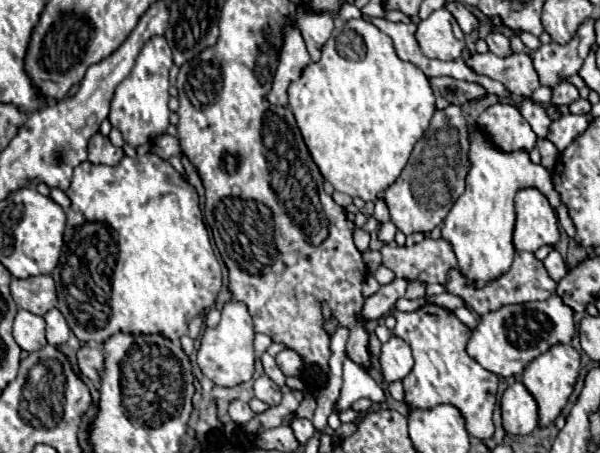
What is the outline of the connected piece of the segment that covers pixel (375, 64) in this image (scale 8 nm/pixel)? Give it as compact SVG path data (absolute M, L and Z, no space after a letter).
M351 19L337 23L333 35L321 49L321 59L309 63L301 77L289 85L289 109L295 115L315 165L335 191L361 197L363 201L377 201L381 191L399 177L413 145L429 127L435 113L435 97L421 69L397 57L389 35L367 21Z

